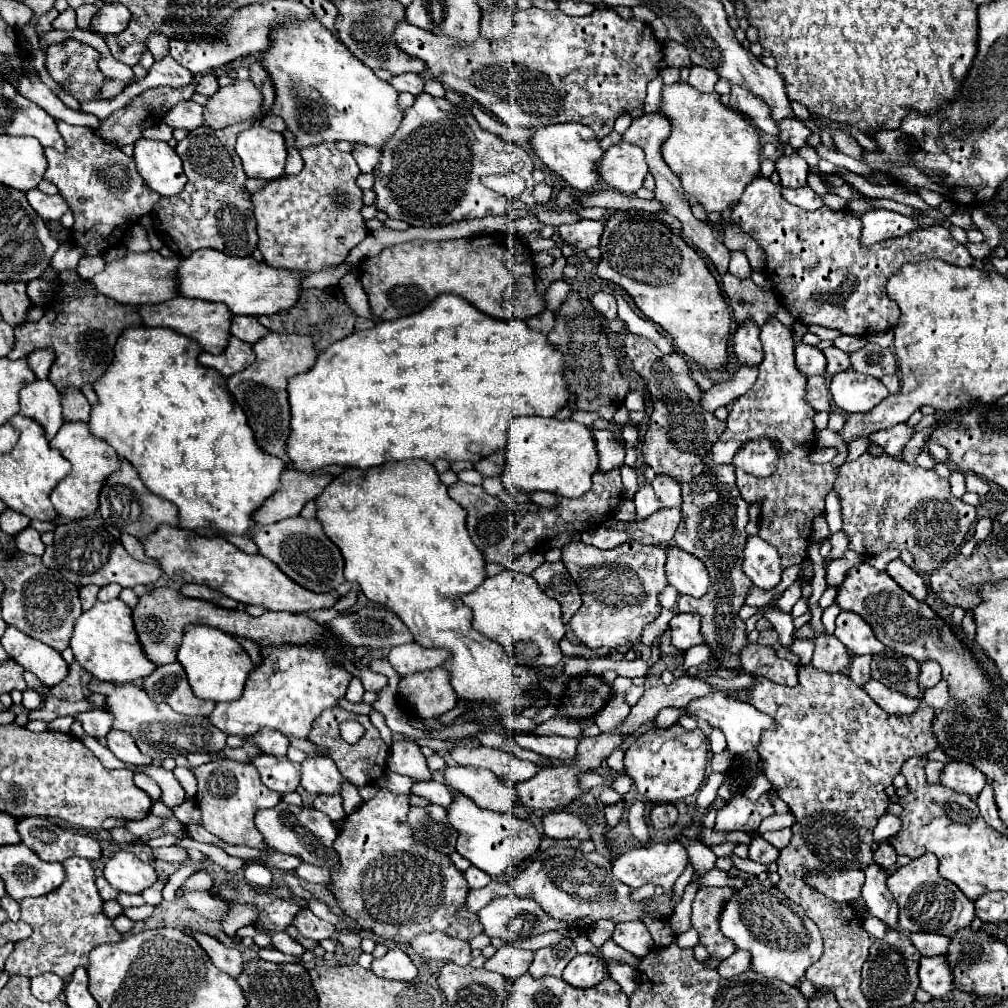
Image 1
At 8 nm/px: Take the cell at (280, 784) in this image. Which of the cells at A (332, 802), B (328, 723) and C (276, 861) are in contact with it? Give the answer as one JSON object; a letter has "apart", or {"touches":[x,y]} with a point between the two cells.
{"A":"apart","B":"apart","C":"apart"}

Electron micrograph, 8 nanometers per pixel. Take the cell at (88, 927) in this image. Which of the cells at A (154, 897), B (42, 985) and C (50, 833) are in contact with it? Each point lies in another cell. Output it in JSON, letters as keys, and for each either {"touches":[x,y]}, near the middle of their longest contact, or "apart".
{"A":"apart","B":{"touches":[50,973]},"C":{"touches":[75,857]}}

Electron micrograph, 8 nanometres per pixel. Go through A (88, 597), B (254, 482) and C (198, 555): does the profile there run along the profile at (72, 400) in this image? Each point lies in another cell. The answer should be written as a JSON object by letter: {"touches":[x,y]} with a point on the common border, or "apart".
{"A":"apart","B":{"touches":[89,413]},"C":"apart"}

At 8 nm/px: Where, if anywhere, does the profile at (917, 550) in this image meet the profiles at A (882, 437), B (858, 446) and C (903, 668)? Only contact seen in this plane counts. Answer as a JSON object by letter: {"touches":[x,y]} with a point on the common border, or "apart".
{"A":{"touches":[891,455]},"B":{"touches":[856,458]},"C":"apart"}

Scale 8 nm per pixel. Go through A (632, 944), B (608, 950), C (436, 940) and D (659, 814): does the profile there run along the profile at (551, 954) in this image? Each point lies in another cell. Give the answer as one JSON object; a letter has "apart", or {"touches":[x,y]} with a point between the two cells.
{"A":"apart","B":"apart","C":"apart","D":"apart"}

